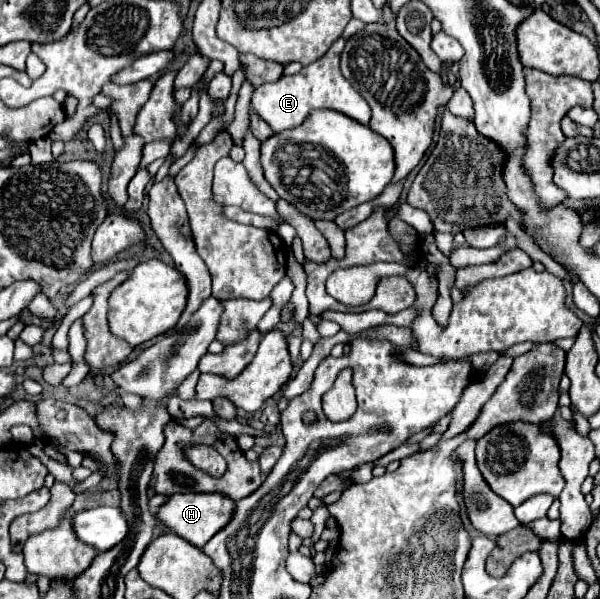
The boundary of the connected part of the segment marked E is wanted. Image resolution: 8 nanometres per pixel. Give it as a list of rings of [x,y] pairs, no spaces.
[[[337,38],[331,48],[325,52],[323,58],[319,58],[317,62],[303,66],[301,72],[297,72],[295,76],[281,76],[275,82],[267,82],[261,84],[259,88],[255,88],[253,98],[251,98],[251,106],[253,110],[271,126],[271,130],[283,132],[289,128],[297,128],[301,126],[311,110],[319,110],[319,108],[327,108],[327,110],[337,110],[361,124],[369,124],[371,120],[371,108],[365,102],[365,98],[341,76],[339,70],[339,56],[341,50],[345,46],[345,38]]]

